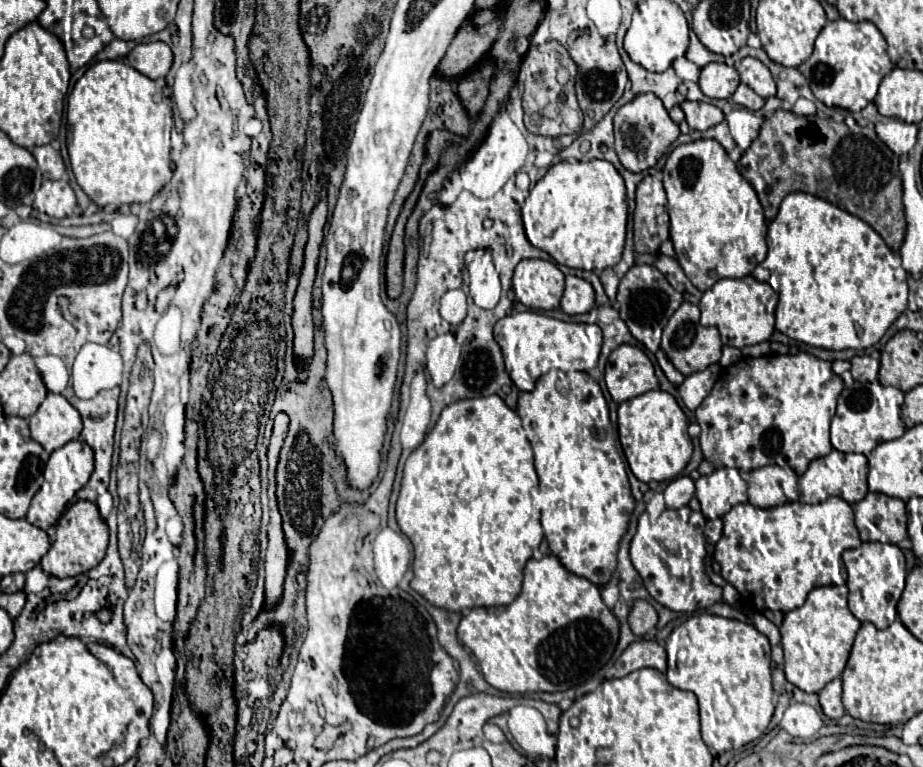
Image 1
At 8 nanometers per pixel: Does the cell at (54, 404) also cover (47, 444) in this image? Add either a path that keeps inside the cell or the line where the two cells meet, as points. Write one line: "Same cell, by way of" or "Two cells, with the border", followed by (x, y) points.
Same cell, by way of (54, 425)

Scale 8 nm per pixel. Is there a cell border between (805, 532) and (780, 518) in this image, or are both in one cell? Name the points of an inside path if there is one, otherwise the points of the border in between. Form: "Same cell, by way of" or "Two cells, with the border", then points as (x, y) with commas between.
Same cell, by way of (801, 535)

